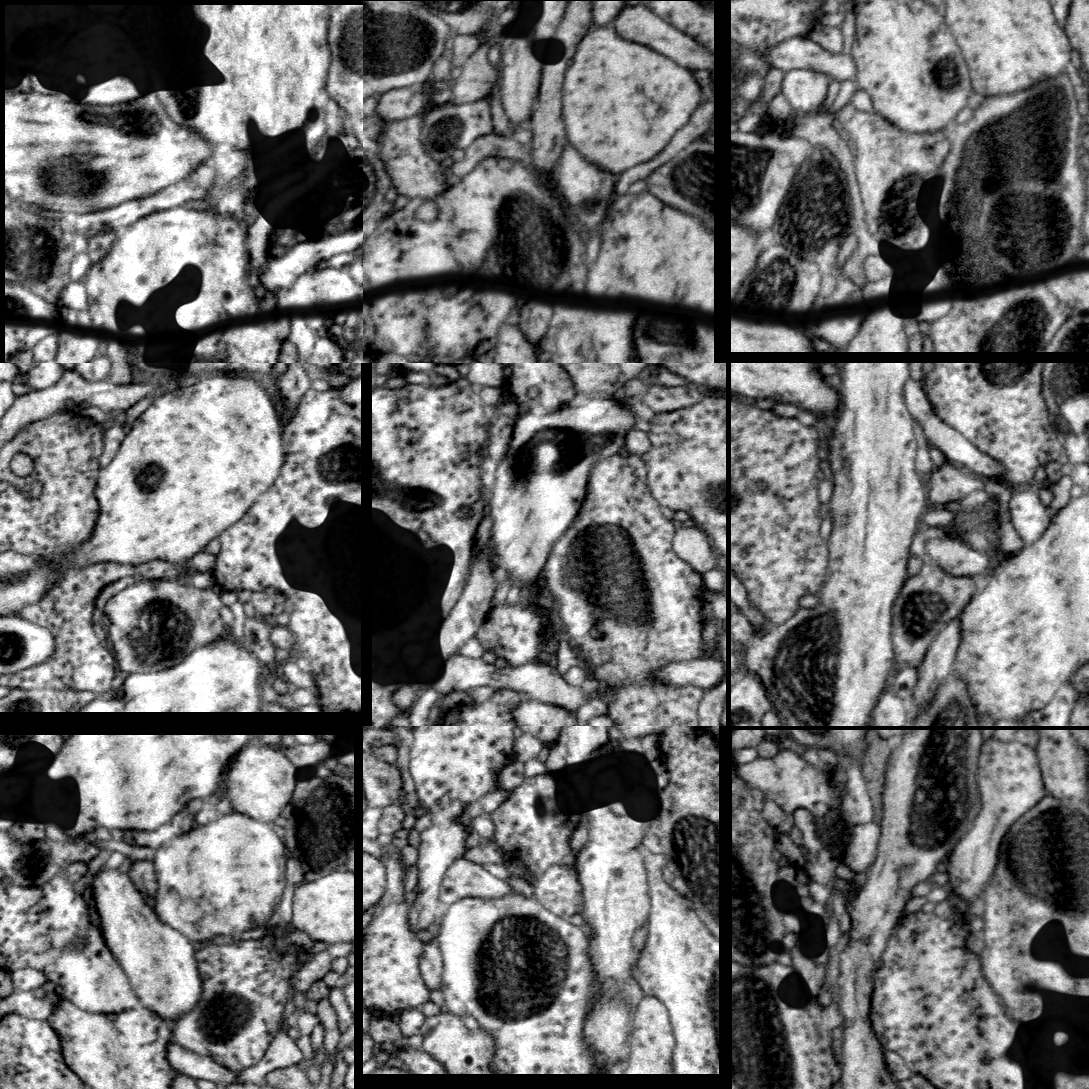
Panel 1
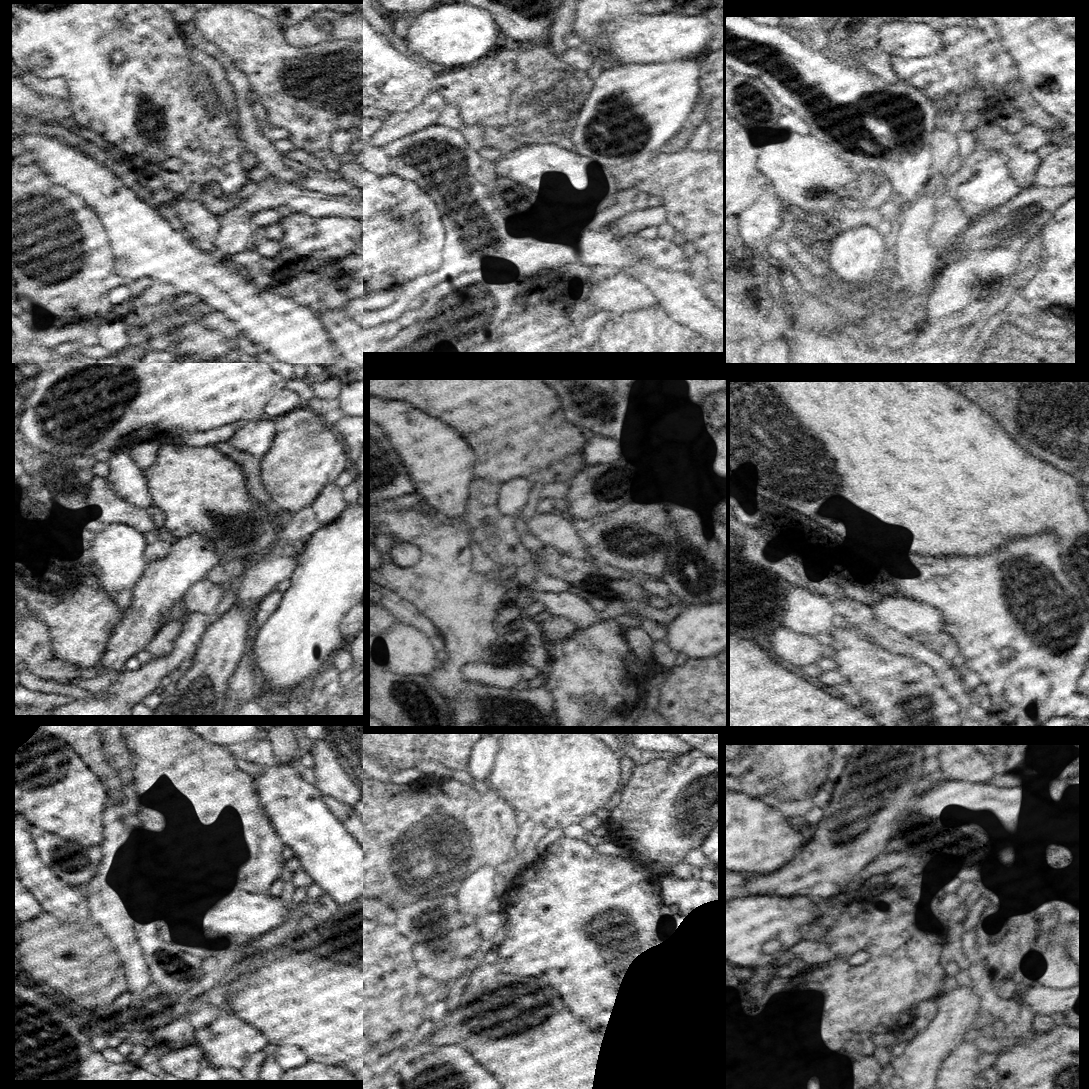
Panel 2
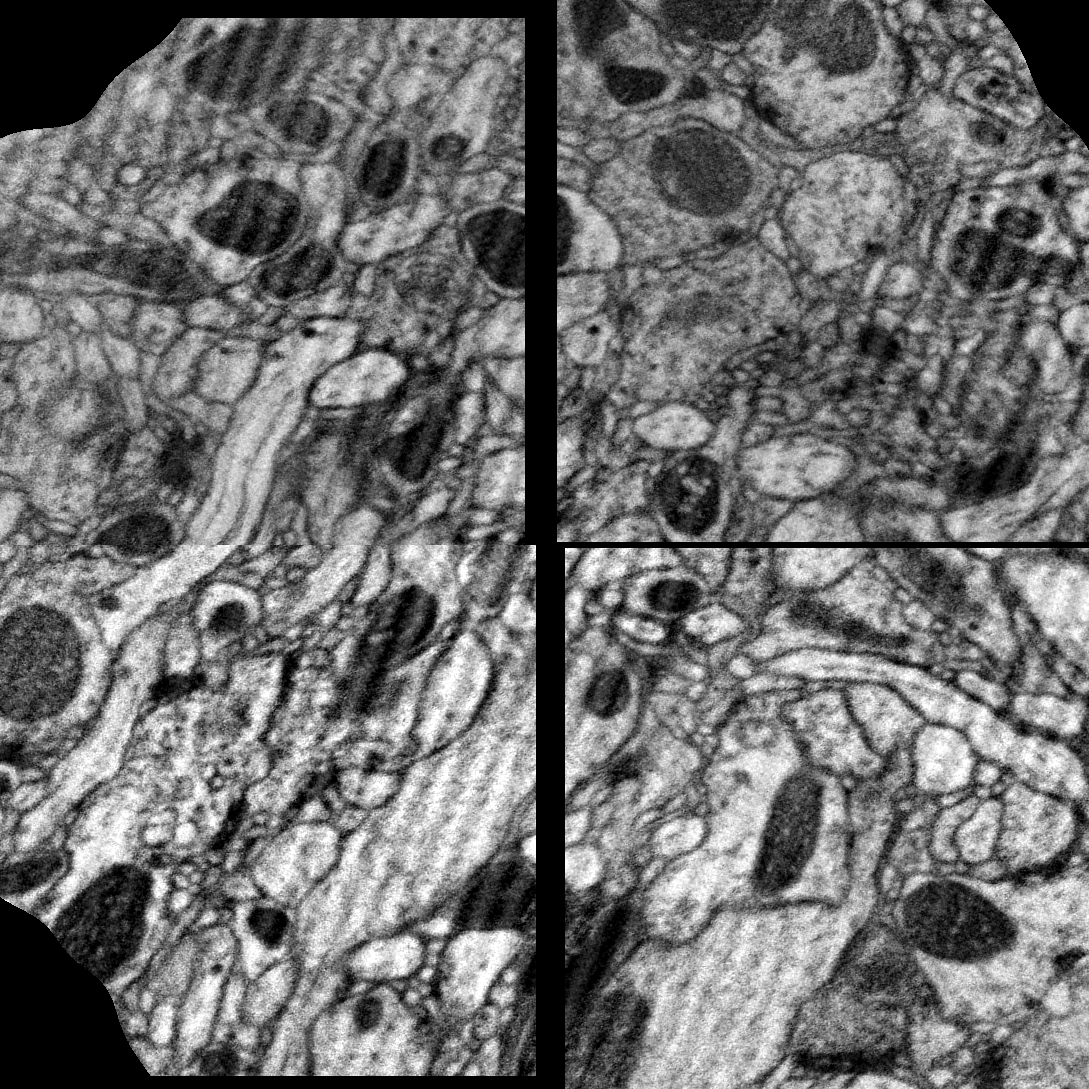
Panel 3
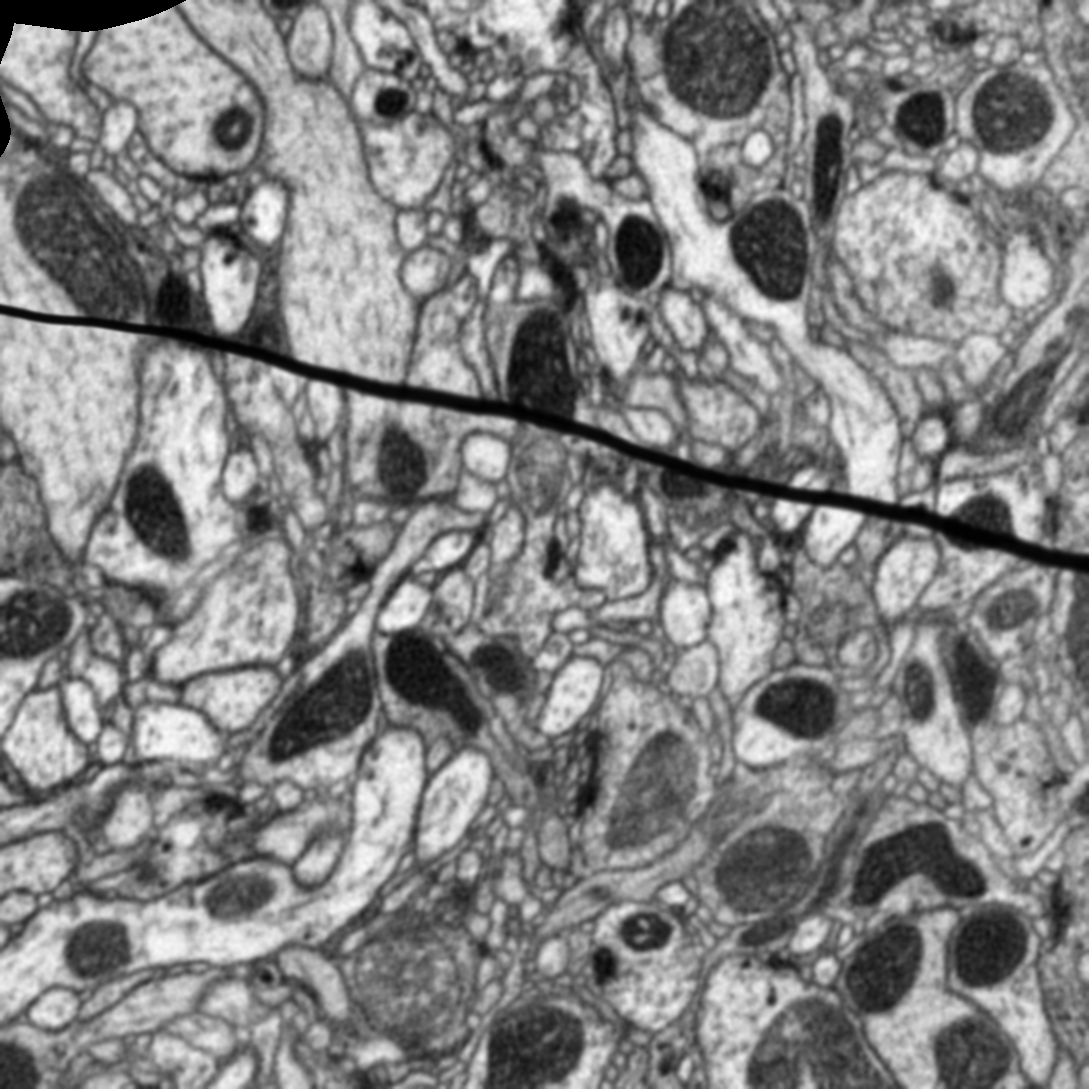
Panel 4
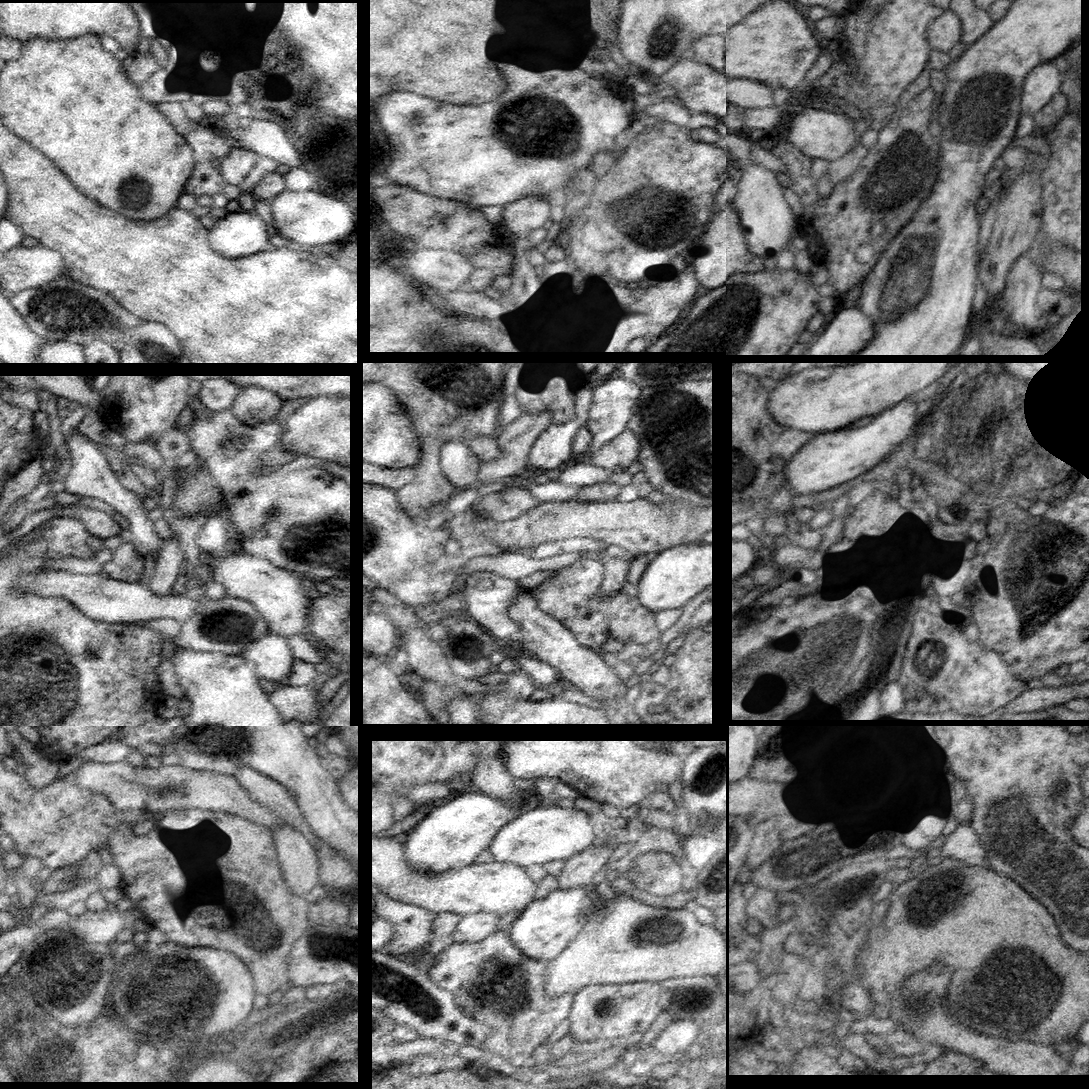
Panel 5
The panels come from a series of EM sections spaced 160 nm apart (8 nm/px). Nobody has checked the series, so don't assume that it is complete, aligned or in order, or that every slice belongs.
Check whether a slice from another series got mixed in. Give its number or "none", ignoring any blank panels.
1

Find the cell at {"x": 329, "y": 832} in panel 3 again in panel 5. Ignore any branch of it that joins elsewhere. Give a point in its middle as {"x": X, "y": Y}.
{"x": 147, "y": 392}

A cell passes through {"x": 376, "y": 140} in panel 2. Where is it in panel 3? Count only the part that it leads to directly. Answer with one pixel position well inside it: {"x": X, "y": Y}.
{"x": 335, "y": 300}

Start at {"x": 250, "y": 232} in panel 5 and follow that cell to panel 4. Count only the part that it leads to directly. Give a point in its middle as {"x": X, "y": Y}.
{"x": 263, "y": 214}

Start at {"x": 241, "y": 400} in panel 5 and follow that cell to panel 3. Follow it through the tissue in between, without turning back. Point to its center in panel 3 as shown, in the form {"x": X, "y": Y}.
{"x": 367, "y": 790}

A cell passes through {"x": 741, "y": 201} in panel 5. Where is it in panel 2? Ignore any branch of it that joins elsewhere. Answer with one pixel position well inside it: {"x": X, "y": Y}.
{"x": 118, "y": 552}

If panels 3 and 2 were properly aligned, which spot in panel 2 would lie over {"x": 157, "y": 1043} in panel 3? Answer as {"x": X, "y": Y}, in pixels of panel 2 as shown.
{"x": 31, "y": 903}

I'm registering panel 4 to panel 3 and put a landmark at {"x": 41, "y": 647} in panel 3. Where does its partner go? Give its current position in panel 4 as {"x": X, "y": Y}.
{"x": 735, "y": 81}

